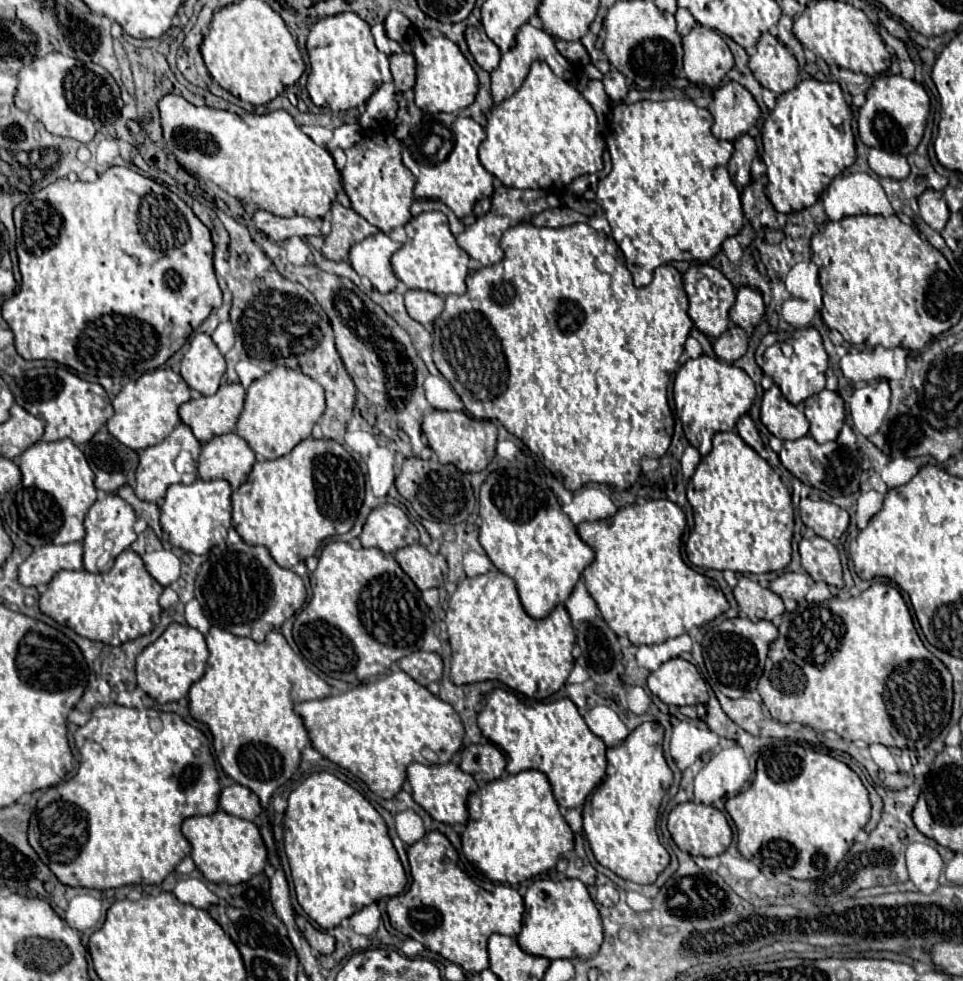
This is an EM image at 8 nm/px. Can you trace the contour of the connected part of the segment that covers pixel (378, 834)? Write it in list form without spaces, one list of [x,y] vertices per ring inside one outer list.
[[[329,772],[311,774],[297,790],[289,794],[285,810],[285,854],[289,858],[297,900],[305,914],[321,928],[335,928],[341,920],[385,896],[397,896],[405,890],[407,876],[397,850],[389,838],[387,824],[381,814],[349,784]]]

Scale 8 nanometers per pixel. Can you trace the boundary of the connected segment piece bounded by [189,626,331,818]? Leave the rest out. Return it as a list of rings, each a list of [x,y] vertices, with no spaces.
[[[213,626],[205,640],[209,648],[207,670],[203,678],[197,680],[189,690],[189,710],[195,720],[201,720],[209,726],[215,738],[215,754],[225,774],[259,796],[263,806],[261,818],[265,818],[265,808],[271,794],[295,774],[301,764],[301,750],[309,744],[303,720],[293,710],[293,706],[305,700],[327,698],[331,694],[331,686],[305,666],[305,662],[291,650],[281,632],[269,632],[265,642],[257,644],[251,638],[233,636],[231,632]]]

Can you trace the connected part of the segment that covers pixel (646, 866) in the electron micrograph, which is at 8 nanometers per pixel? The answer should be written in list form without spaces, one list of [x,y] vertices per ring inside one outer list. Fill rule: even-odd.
[[[643,722],[619,746],[607,748],[607,776],[583,804],[583,832],[597,862],[617,876],[651,884],[669,866],[669,854],[655,830],[659,804],[673,782],[663,756],[663,726]]]

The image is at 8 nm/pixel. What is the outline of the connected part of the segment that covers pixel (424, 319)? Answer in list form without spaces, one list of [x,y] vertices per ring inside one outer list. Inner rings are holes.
[[[407,290],[405,294],[405,308],[411,318],[421,324],[433,322],[443,312],[445,300],[433,292],[425,290]]]

